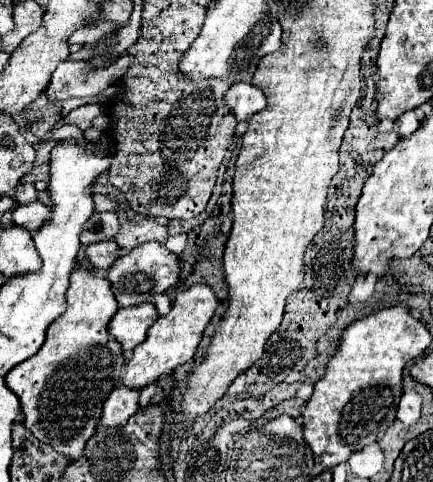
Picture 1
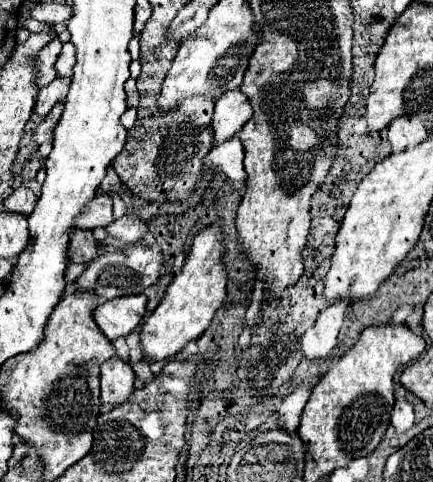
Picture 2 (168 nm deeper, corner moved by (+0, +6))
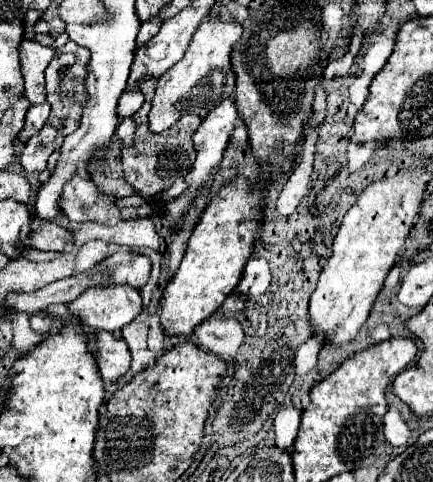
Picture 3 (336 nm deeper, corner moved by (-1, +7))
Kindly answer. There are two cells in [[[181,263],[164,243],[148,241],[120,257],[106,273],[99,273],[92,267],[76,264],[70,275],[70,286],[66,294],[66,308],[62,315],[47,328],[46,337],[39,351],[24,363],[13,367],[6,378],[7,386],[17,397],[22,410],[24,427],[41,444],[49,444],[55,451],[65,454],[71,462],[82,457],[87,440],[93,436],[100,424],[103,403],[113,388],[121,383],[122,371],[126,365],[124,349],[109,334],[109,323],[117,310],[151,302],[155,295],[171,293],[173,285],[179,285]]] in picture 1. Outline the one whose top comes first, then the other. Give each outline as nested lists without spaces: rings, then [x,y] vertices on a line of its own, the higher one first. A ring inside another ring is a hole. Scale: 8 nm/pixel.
[[[148,241],[135,247],[124,257],[120,257],[105,276],[111,282],[117,303],[122,308],[151,302],[155,295],[161,293],[171,293],[171,287],[179,285],[180,273],[181,263],[178,255],[167,249],[164,243]]]
[[[76,264],[70,275],[66,301],[64,313],[47,328],[45,341],[39,351],[24,363],[13,367],[6,382],[9,389],[19,397],[24,427],[27,427],[41,444],[49,444],[72,462],[82,457],[87,440],[96,432],[103,412],[103,403],[113,388],[121,383],[126,362],[121,344],[109,334],[110,320],[120,307],[113,286],[106,279],[105,273]]]

